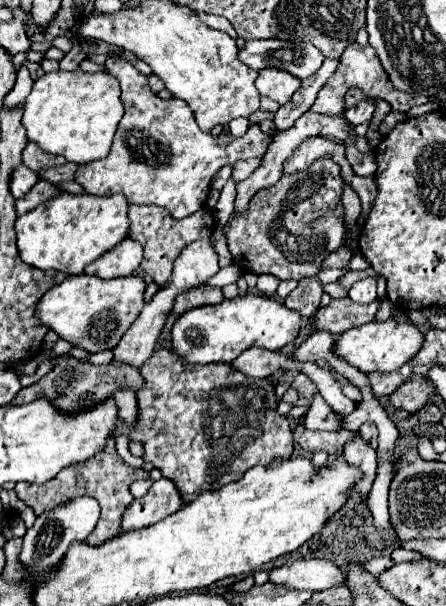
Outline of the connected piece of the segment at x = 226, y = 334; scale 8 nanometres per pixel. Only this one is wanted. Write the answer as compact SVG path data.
M246 292L222 304L200 306L182 314L172 328L172 342L174 350L190 364L228 364L252 346L266 350L284 348L298 336L300 324L300 314L284 308L282 302Z

